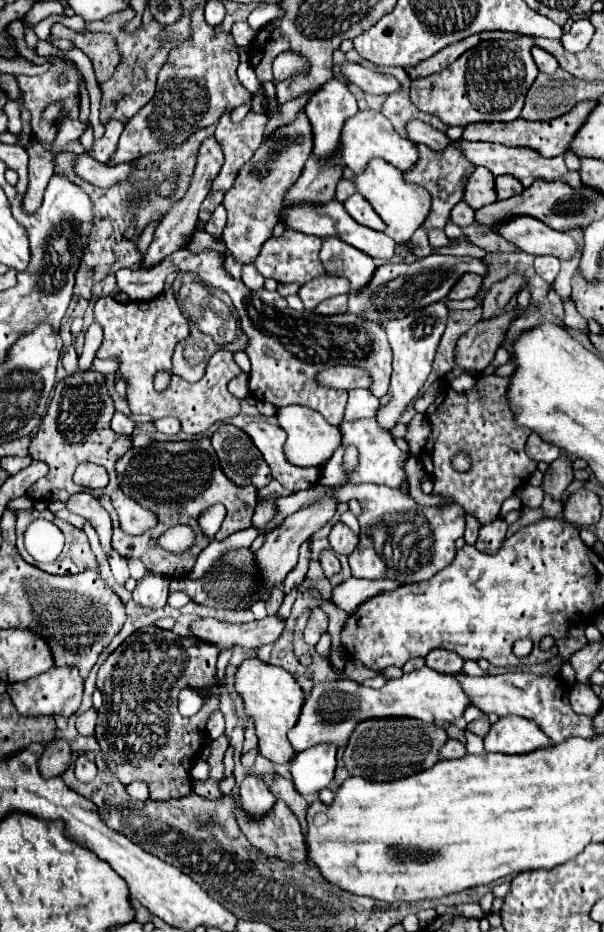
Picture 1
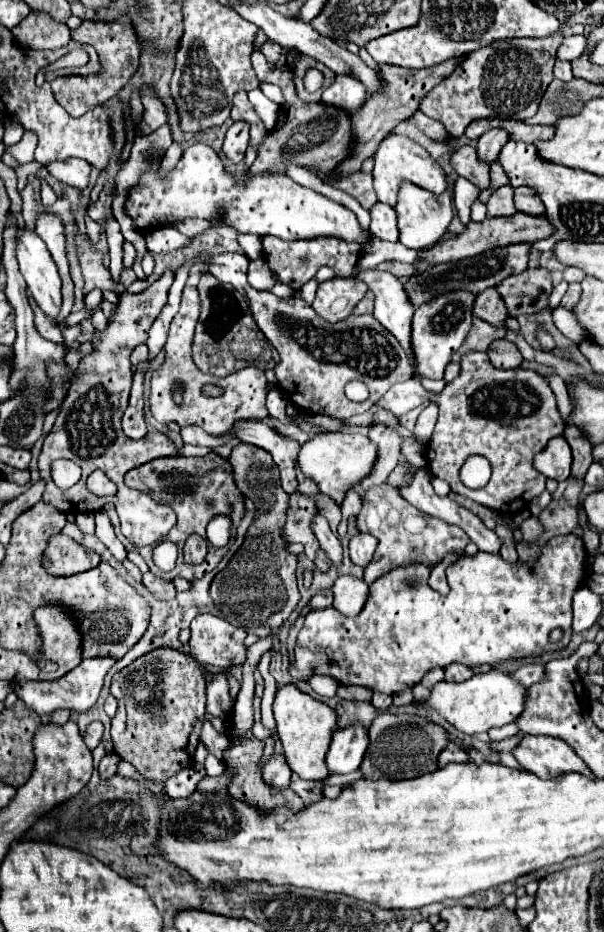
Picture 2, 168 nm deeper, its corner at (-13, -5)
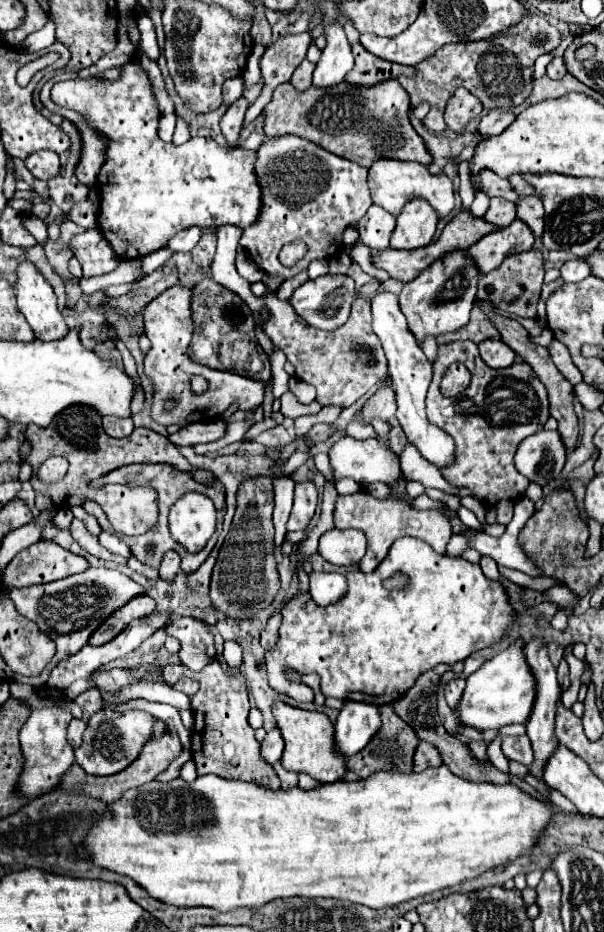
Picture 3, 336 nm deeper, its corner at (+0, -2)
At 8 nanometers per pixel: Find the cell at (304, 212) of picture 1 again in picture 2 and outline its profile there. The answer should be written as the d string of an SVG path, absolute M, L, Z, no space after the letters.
M192 144L186 148L168 178L158 178L156 170L158 166L146 172L138 186L130 190L126 200L126 212L132 216L138 230L158 228L158 224L184 218L224 218L230 226L238 228L238 232L256 236L270 234L282 240L312 240L332 236L346 242L356 242L362 248L366 248L372 240L372 234L360 226L354 212L314 190L296 184L284 174L246 174L240 182L236 182L224 172L220 158L208 144Z

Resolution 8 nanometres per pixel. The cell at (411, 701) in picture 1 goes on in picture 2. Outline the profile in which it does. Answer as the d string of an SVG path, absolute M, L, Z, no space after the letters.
M492 670L488 674L474 674L464 682L436 682L430 688L430 696L422 702L414 702L414 708L430 708L436 710L446 722L450 722L458 732L478 734L488 732L494 726L502 726L514 720L518 712L524 708L526 688L514 682L506 672Z

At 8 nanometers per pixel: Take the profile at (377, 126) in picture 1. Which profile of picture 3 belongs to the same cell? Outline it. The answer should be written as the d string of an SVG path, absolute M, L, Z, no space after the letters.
M381 159L381 161L373 163L373 167L369 169L369 191L371 191L373 203L383 207L385 211L389 211L393 217L397 217L401 213L401 209L405 207L405 203L409 203L415 197L425 199L437 211L439 219L445 219L455 207L453 183L445 173L431 175L427 171L427 167L417 165L417 163L407 163L407 161Z

